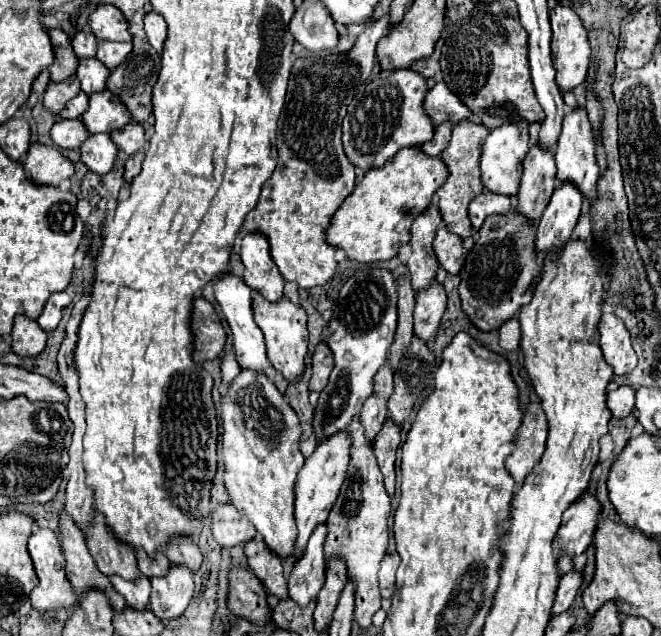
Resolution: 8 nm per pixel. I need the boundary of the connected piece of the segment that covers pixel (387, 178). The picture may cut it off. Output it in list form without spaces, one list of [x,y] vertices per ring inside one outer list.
[[[403,148],[383,168],[373,168],[343,200],[331,224],[327,226],[327,244],[345,250],[349,260],[371,264],[397,256],[397,250],[409,242],[413,220],[427,210],[437,188],[447,180],[447,168],[441,158],[423,154],[419,148]]]

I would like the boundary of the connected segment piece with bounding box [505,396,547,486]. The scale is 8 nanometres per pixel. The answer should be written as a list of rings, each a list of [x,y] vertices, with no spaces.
[[[535,396],[529,398],[529,404],[523,410],[523,426],[515,438],[515,452],[507,456],[505,468],[513,476],[515,484],[521,486],[525,476],[539,462],[539,446],[545,446],[547,440],[547,420],[541,404]]]

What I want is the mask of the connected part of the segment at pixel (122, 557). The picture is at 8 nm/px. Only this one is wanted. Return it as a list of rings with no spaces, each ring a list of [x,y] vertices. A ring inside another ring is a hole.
[[[95,510],[93,520],[83,526],[81,532],[93,560],[97,562],[99,572],[103,572],[105,576],[117,574],[125,580],[135,580],[139,576],[137,558],[131,544],[123,544],[121,540],[115,540],[115,536],[111,536],[111,530],[107,528],[101,512]]]

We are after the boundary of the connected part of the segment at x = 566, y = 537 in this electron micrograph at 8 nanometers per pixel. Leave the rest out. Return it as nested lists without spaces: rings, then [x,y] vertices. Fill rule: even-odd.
[[[583,494],[565,512],[559,534],[555,538],[555,550],[561,554],[581,554],[593,542],[593,534],[599,522],[601,502],[593,494]]]

